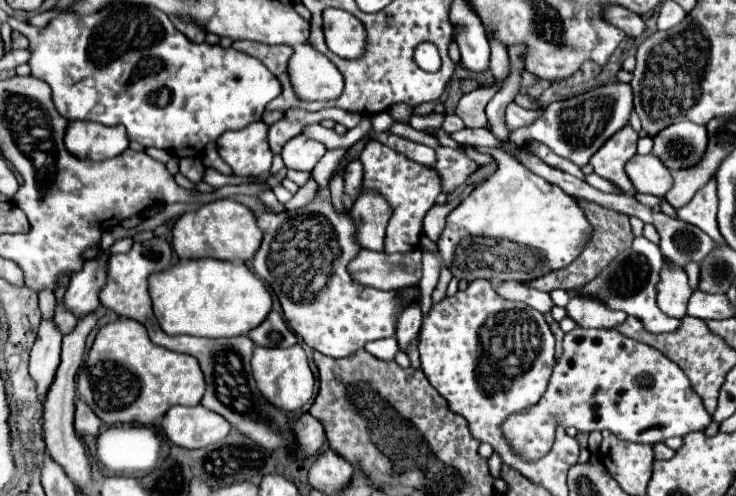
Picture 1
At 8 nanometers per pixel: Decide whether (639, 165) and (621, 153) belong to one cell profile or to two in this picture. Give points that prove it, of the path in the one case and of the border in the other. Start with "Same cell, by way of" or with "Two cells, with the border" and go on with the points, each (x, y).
Two cells, with the border (636, 192), (631, 180), (625, 173), (624, 166), (629, 162), (629, 159), (632, 159), (637, 154)

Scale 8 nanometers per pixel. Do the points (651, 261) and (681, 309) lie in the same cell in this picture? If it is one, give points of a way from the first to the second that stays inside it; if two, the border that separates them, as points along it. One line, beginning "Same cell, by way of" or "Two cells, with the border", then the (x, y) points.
Two cells, with the border (665, 261), (661, 271), (661, 280), (657, 285), (657, 305), (665, 315), (681, 319)

